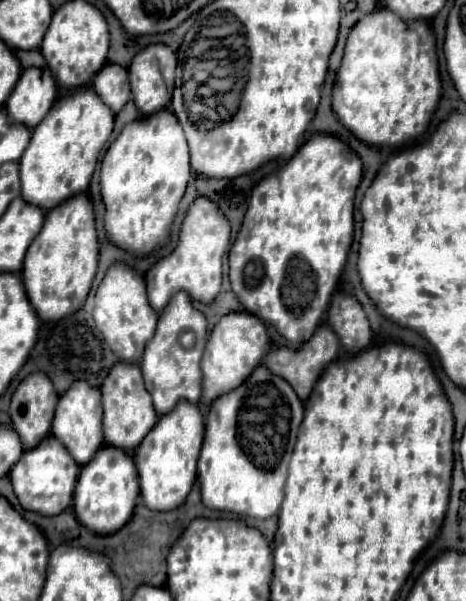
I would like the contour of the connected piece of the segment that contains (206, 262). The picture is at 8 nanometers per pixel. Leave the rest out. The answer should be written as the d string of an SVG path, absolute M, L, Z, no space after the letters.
M198 198L190 210L186 210L186 216L180 226L178 244L176 248L166 256L160 258L148 272L146 272L146 286L148 286L148 298L156 312L160 312L172 294L178 290L186 290L194 300L212 302L222 286L222 258L226 254L226 248L230 244L230 222L214 210L214 202L206 202L206 198Z

